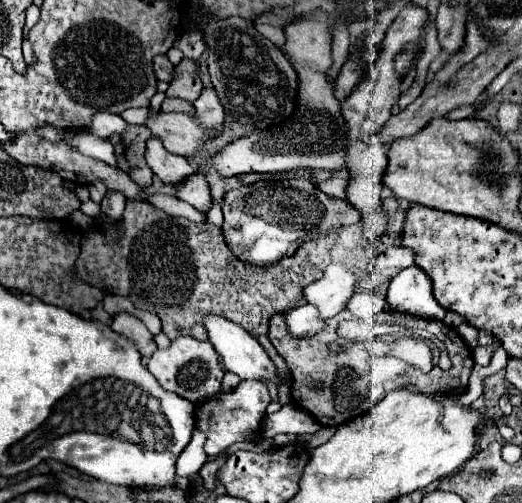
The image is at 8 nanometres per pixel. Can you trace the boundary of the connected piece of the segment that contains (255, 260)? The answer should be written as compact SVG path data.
M309 180L255 182L229 190L223 198L223 236L231 252L253 266L273 266L285 256L293 256L305 240L317 240L333 228L333 224L349 226L359 222L359 212L343 200L323 196Z

